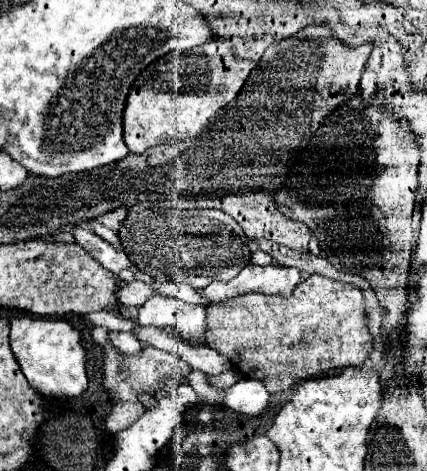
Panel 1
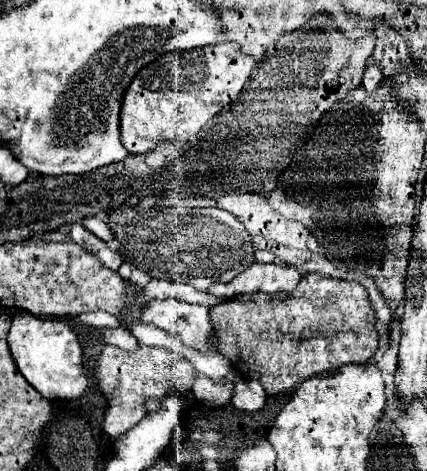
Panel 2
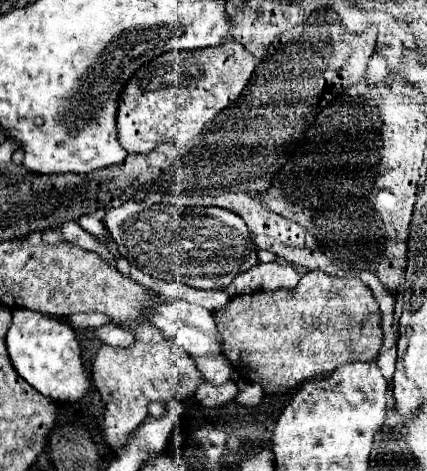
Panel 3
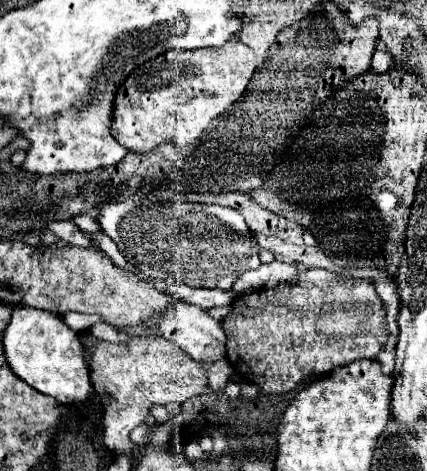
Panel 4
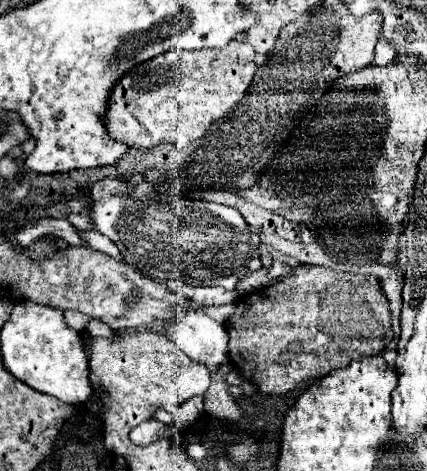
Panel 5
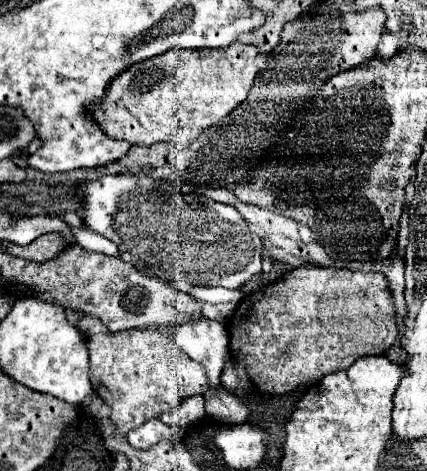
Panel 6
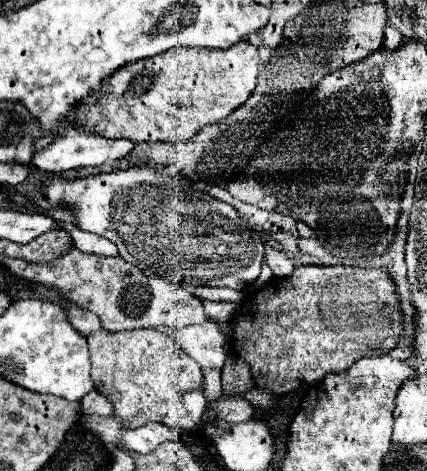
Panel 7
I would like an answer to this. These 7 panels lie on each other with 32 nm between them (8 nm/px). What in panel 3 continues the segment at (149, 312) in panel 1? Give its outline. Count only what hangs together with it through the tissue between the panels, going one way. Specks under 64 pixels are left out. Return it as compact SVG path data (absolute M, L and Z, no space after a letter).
M172 300L156 304L148 312L148 322L152 322L156 328L160 328L168 338L172 338L178 346L182 346L192 356L218 356L220 352L220 334L216 332L216 322L212 320L212 314L208 308L188 304L184 300Z

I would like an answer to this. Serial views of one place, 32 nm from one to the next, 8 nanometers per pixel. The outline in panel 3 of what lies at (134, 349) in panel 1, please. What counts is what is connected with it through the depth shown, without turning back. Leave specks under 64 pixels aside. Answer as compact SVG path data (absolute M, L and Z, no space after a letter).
M100 326L96 328L96 336L106 344L114 344L122 348L134 346L134 334L130 332L130 328L124 326Z

